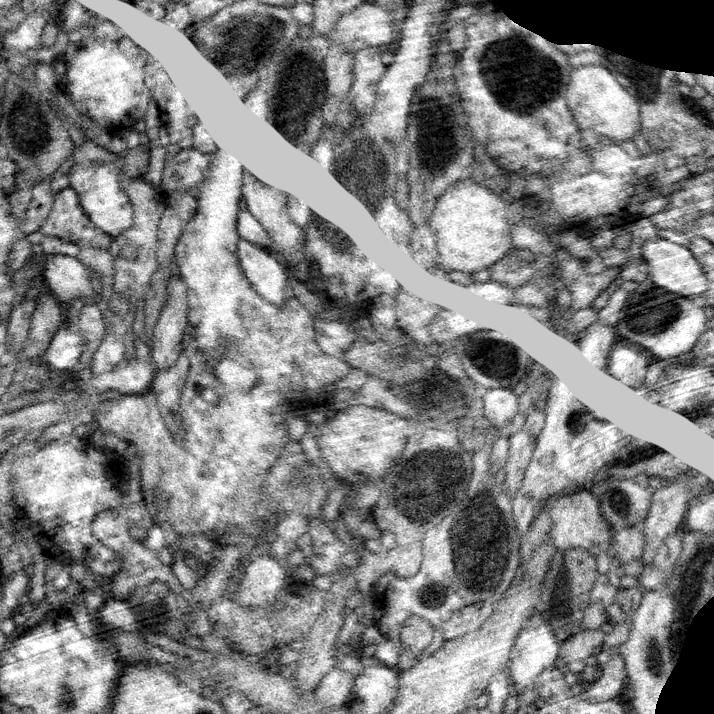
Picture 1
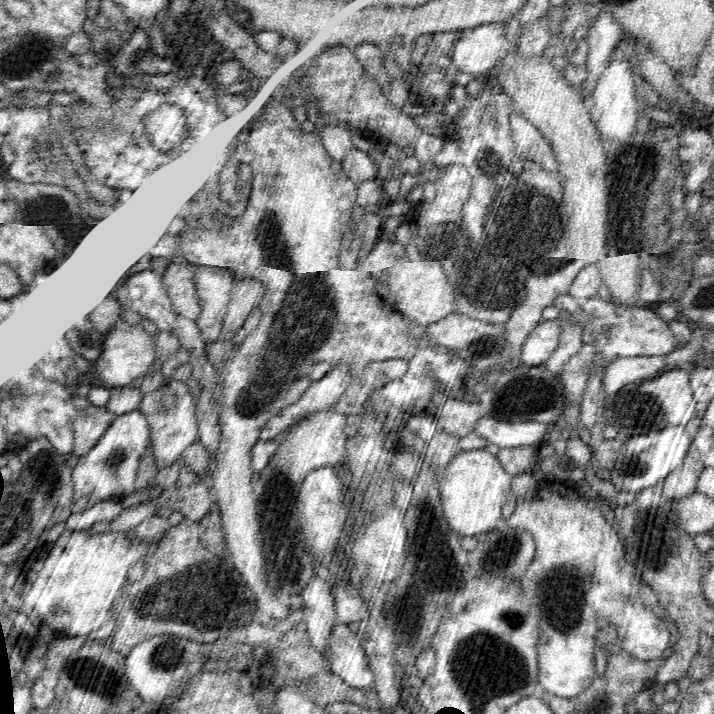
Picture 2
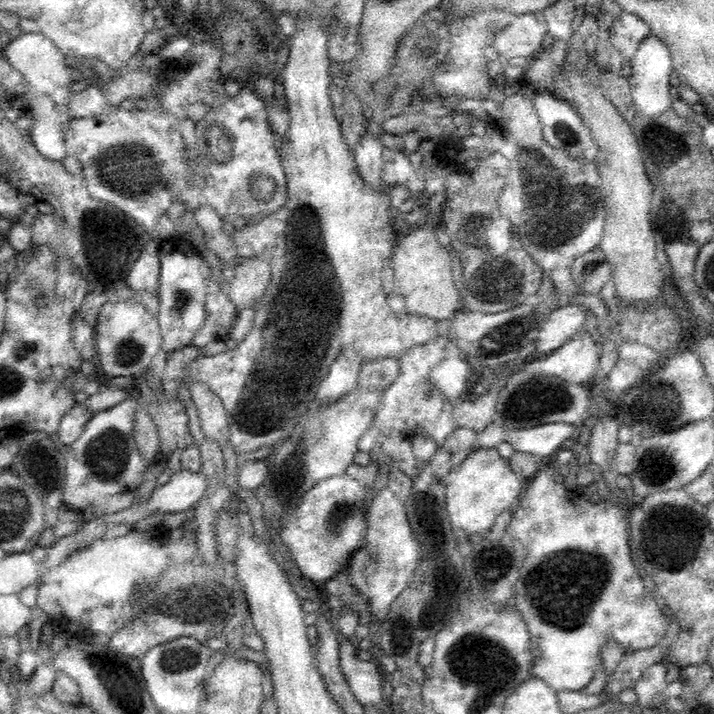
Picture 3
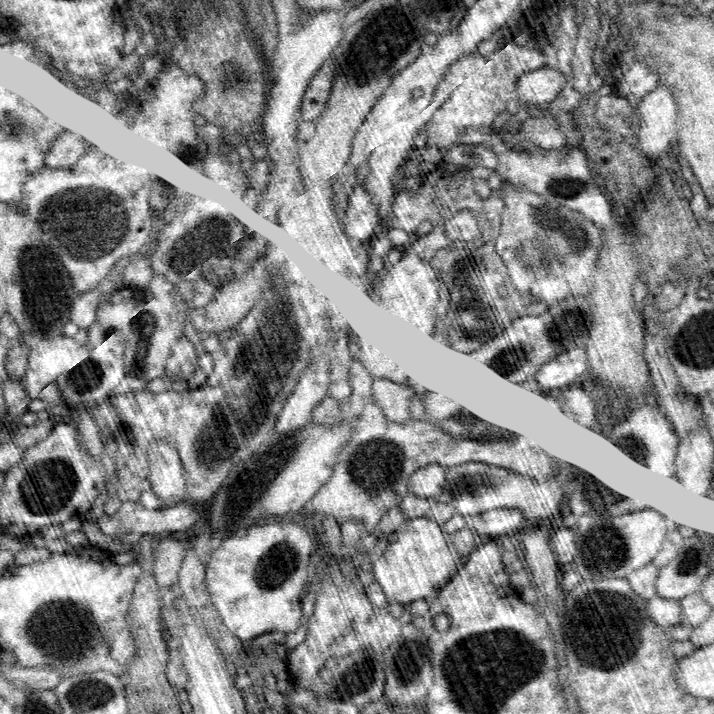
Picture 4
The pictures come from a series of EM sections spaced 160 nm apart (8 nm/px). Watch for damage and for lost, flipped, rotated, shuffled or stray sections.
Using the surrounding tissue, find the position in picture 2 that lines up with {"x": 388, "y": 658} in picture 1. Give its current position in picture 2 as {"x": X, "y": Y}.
{"x": 468, "y": 88}

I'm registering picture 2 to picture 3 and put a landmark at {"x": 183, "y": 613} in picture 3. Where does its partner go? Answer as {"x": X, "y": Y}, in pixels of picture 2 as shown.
{"x": 172, "y": 614}

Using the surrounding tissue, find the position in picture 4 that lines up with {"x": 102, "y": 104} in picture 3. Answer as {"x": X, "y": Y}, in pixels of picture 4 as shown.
{"x": 62, "y": 151}

